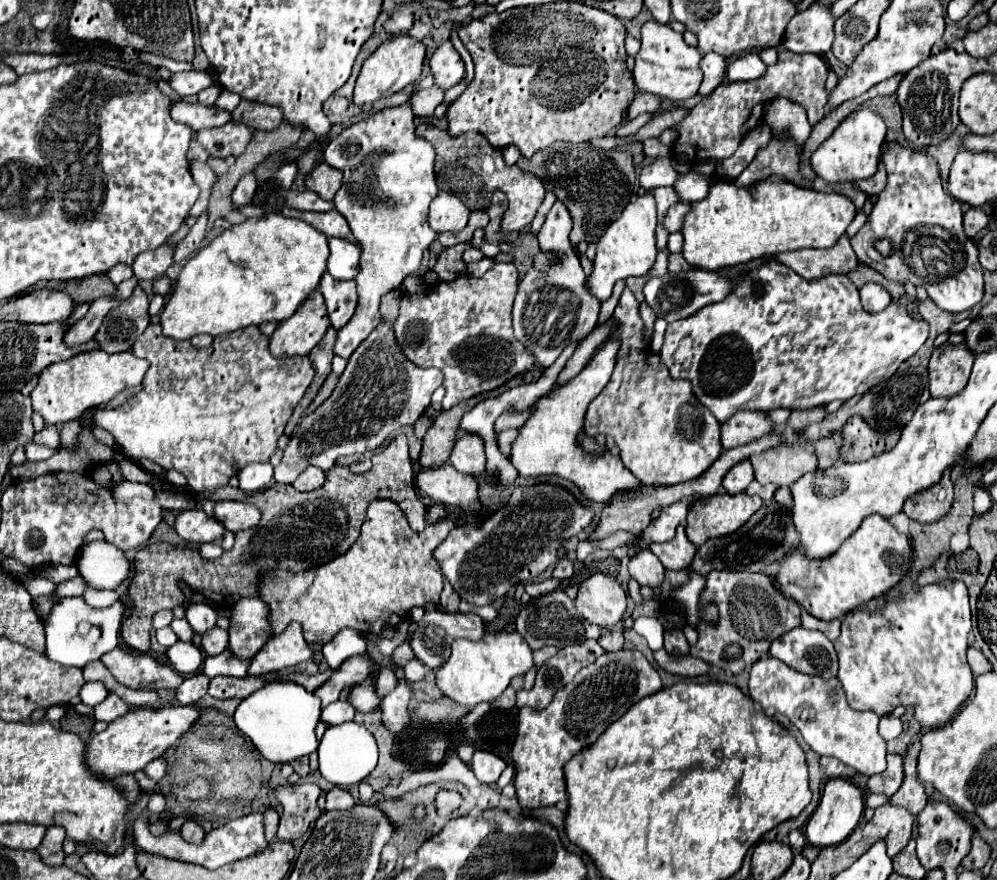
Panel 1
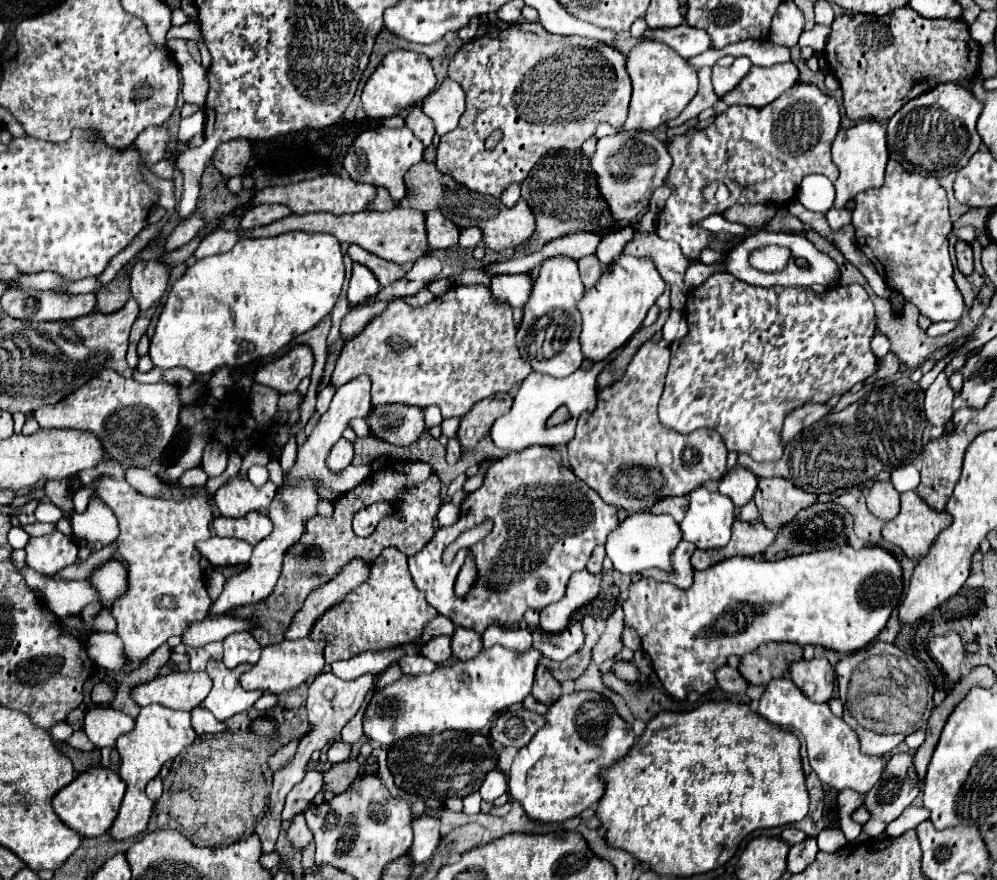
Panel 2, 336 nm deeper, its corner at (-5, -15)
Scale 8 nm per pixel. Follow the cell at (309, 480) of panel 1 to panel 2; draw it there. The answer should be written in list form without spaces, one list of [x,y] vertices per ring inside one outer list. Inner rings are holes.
[[[339,438],[331,448],[331,452],[327,454],[327,468],[337,474],[351,464],[351,458],[353,458],[353,444],[345,438]]]

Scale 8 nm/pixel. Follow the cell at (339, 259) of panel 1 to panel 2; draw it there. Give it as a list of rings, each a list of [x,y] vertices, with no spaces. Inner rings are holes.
[[[353,264],[351,270],[351,280],[349,280],[349,288],[347,288],[347,298],[351,304],[359,304],[361,300],[375,296],[381,290],[375,274],[363,266],[363,264]]]

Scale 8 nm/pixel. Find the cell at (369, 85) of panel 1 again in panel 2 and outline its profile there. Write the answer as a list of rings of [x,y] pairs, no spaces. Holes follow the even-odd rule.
[[[393,50],[381,60],[377,70],[367,80],[361,94],[361,104],[369,118],[375,118],[375,120],[389,118],[421,102],[429,92],[433,92],[435,84],[437,84],[437,78],[427,56],[415,54],[409,50]]]

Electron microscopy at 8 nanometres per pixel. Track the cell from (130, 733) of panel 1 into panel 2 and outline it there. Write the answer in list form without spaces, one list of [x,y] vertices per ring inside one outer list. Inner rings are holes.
[[[91,766],[85,772],[77,774],[77,778],[71,784],[67,784],[63,790],[59,790],[55,794],[53,810],[69,828],[77,830],[85,838],[95,838],[95,836],[105,834],[111,828],[111,824],[119,812],[125,788],[127,788],[127,784],[117,774],[117,770],[103,768],[103,766]]]

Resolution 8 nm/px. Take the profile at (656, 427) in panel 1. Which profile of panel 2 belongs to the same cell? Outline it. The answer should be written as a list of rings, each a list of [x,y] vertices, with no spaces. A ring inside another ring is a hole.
[[[647,340],[631,358],[623,376],[613,384],[597,390],[595,410],[583,412],[577,422],[575,438],[567,444],[571,470],[581,478],[589,488],[593,488],[603,500],[617,508],[631,512],[643,512],[657,500],[665,496],[687,496],[693,488],[721,478],[727,468],[727,448],[721,436],[709,428],[693,430],[689,434],[679,434],[671,428],[665,428],[657,418],[657,402],[663,392],[665,376],[669,368],[669,344],[665,340],[653,342]]]

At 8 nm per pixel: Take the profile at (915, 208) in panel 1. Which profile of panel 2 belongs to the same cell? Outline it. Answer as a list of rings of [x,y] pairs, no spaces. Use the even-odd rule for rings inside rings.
[[[889,160],[883,186],[877,190],[861,192],[861,196],[857,196],[853,226],[857,230],[859,250],[873,262],[875,270],[891,290],[901,292],[903,298],[915,304],[919,312],[931,322],[961,320],[965,314],[965,302],[953,280],[953,264],[949,256],[949,234],[953,232],[953,222],[949,220],[947,192],[937,182],[937,178],[907,172],[901,164],[897,164],[897,160]]]

